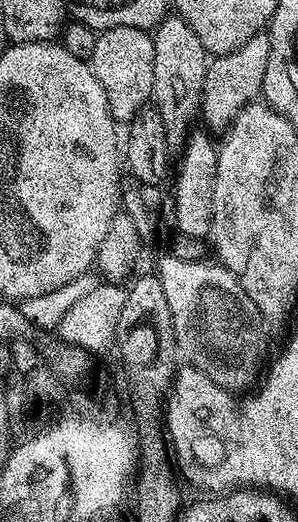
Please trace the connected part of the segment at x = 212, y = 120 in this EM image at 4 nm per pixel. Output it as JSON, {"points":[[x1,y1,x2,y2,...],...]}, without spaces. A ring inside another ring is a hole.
{"points":[[263,31,251,36,245,44,238,46,238,50,230,50,209,63,200,99,200,116,217,134,227,130,236,121,236,115,263,93,269,54,268,34]]}

